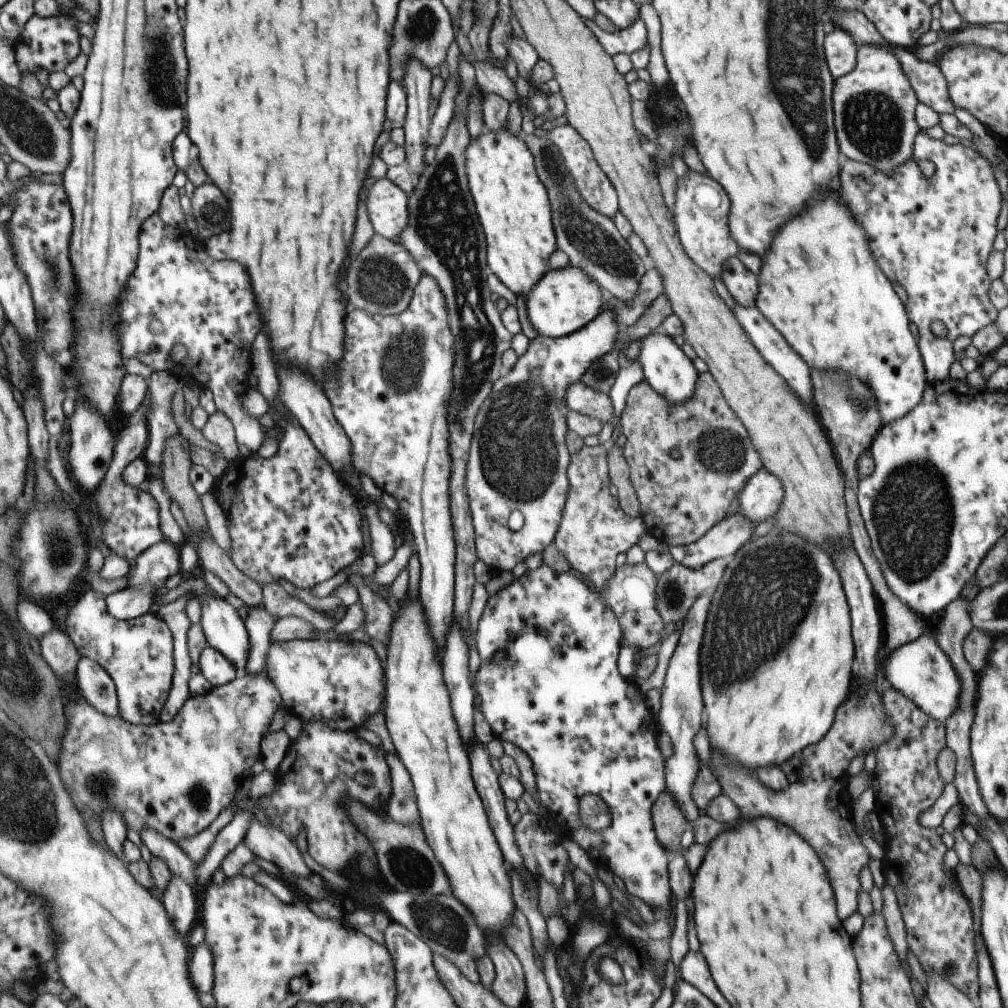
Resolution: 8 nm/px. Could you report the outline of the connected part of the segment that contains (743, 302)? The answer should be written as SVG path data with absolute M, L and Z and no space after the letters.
M737 254L727 258L721 264L719 278L729 295L739 306L745 306L745 308L754 306L755 295L757 295L758 290L757 278L739 262Z

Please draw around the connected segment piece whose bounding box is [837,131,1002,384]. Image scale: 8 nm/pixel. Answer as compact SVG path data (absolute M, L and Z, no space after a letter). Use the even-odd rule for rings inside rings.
M925 131L913 136L911 148L911 158L891 172L879 172L877 168L863 162L843 158L838 174L837 194L841 204L849 208L853 220L861 224L867 248L883 276L890 283L899 284L906 292L907 301L902 305L908 322L913 323L919 332L916 344L926 381L931 384L949 379L949 367L954 361L953 340L959 336L971 338L979 328L994 323L997 318L998 310L987 297L991 280L987 276L985 264L987 256L993 251L1002 198L993 177L992 166L971 148L960 143L947 146L943 140L929 138ZM919 160L933 163L935 172L931 178L925 178L920 172L916 163ZM933 320L939 320L945 326L945 338L933 335L929 329Z

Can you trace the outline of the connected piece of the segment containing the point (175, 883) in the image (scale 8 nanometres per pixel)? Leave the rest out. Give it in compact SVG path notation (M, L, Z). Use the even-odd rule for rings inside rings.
M170 874L169 884L161 894L160 902L179 936L185 936L189 932L193 920L198 916L198 903L195 902L193 893L191 886L185 880Z

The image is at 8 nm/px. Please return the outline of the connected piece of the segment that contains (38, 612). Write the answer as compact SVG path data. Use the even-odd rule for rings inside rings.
M19 598L17 606L17 620L27 636L41 638L49 630L55 629L54 618L42 606L37 606L29 600Z

